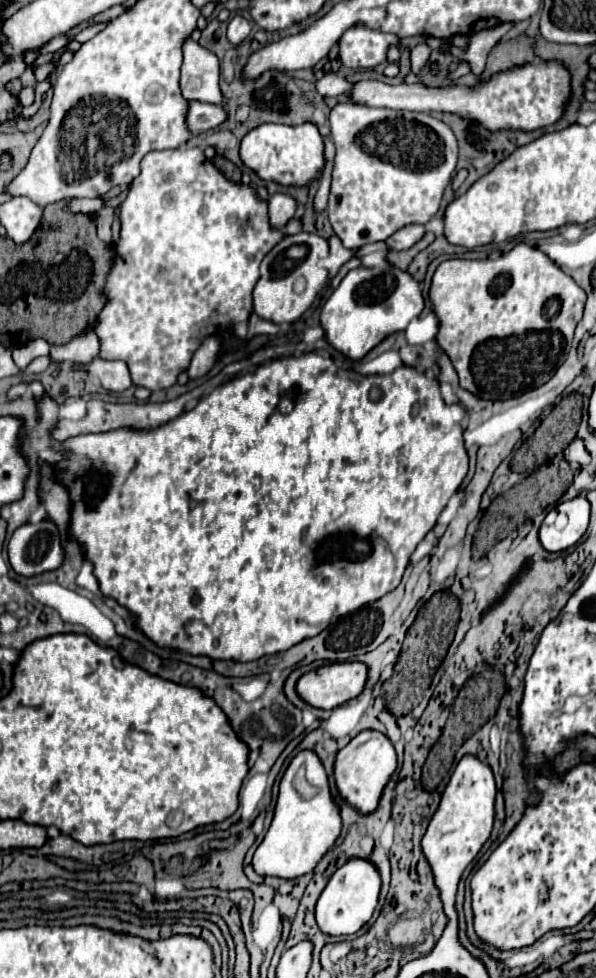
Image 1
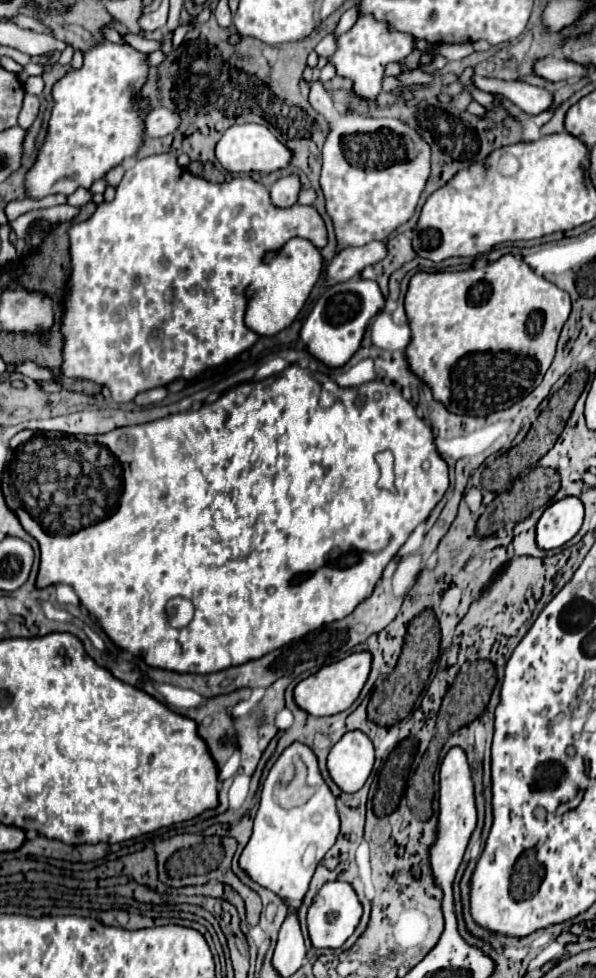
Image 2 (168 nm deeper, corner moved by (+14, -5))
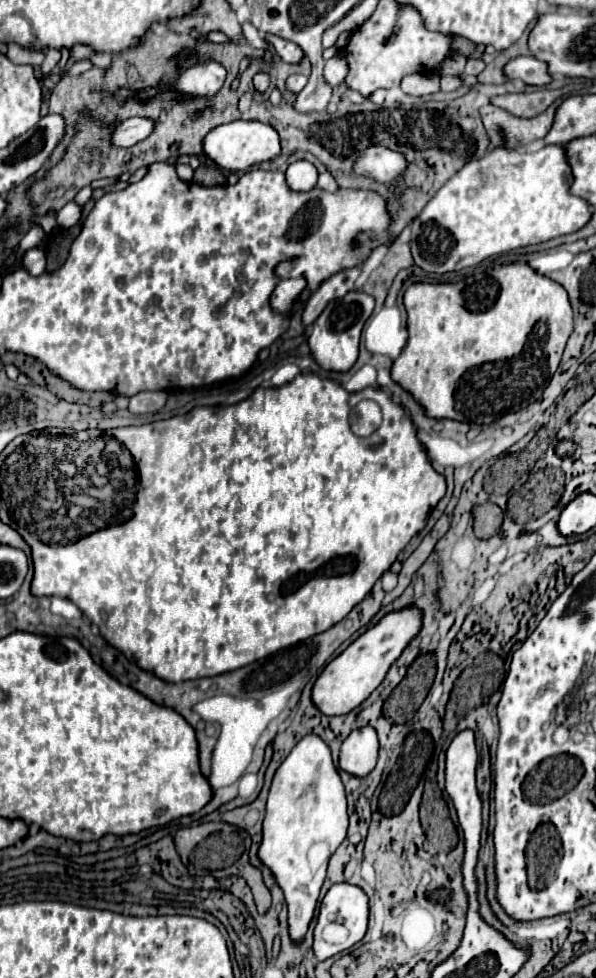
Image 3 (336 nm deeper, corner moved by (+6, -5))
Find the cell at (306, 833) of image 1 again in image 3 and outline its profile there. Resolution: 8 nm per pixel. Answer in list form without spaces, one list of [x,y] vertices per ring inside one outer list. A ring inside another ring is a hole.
[[[305,735],[275,771],[263,819],[263,841],[257,851],[259,861],[273,873],[277,885],[285,893],[289,937],[293,943],[305,939],[325,881],[327,861],[347,837],[347,827],[345,789],[333,767],[331,751],[321,737]]]

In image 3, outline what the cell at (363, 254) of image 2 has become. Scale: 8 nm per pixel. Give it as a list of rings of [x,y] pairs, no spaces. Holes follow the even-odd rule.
[[[361,265],[345,269],[345,271],[339,271],[337,275],[331,275],[327,281],[323,281],[321,287],[309,297],[307,307],[303,311],[305,327],[309,327],[319,317],[319,313],[325,309],[325,305],[331,299],[343,297],[345,293],[349,293],[355,287],[355,281],[357,281],[359,275],[361,275]]]

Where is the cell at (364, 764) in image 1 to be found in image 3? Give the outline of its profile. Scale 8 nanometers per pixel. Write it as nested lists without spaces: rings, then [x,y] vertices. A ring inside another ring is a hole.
[[[373,727],[355,729],[341,745],[339,767],[353,777],[367,777],[377,763],[379,741]]]

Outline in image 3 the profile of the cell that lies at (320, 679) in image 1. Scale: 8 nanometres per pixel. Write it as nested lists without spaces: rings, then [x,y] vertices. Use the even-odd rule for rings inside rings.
[[[417,607],[389,613],[375,627],[369,627],[339,657],[335,657],[317,677],[311,689],[311,699],[315,707],[323,715],[331,715],[331,717],[347,715],[349,711],[359,707],[379,687],[393,661],[403,653],[407,643],[417,635],[419,627],[421,627],[421,611]]]

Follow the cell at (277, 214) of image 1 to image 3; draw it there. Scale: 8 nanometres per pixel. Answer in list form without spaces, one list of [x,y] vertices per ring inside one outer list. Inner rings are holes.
[[[295,161],[287,167],[285,179],[291,191],[311,191],[317,183],[317,169],[309,161]]]

